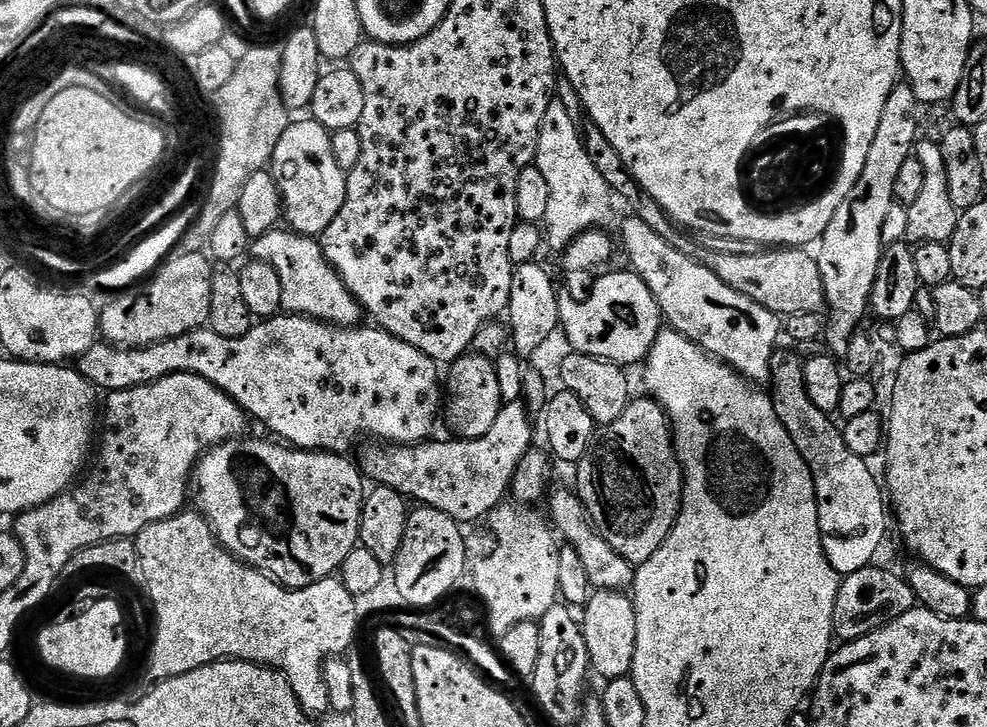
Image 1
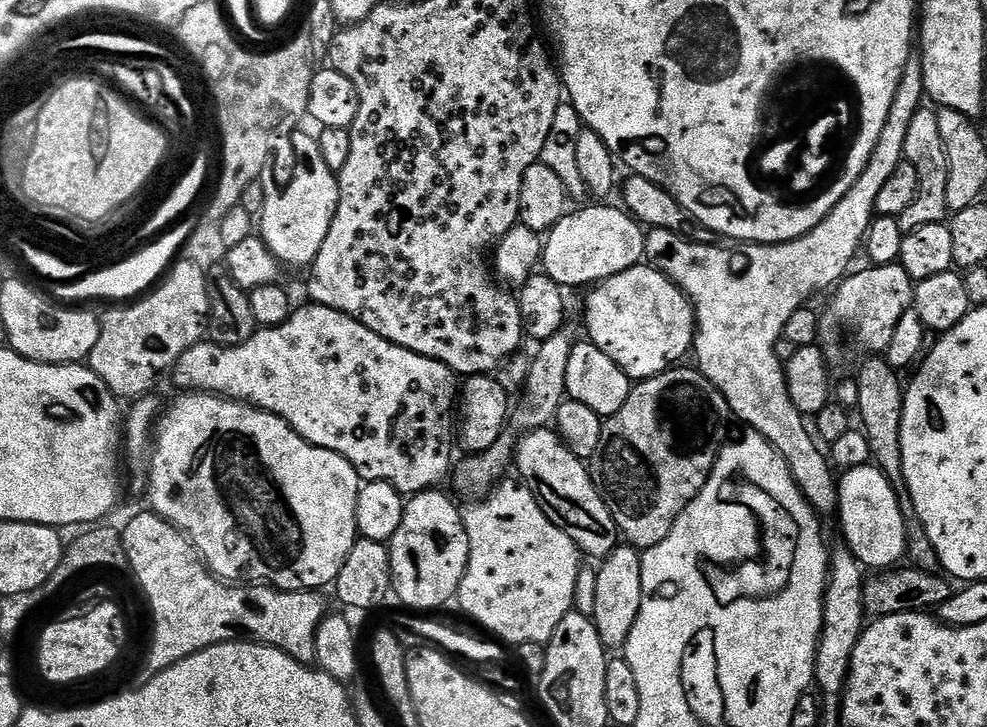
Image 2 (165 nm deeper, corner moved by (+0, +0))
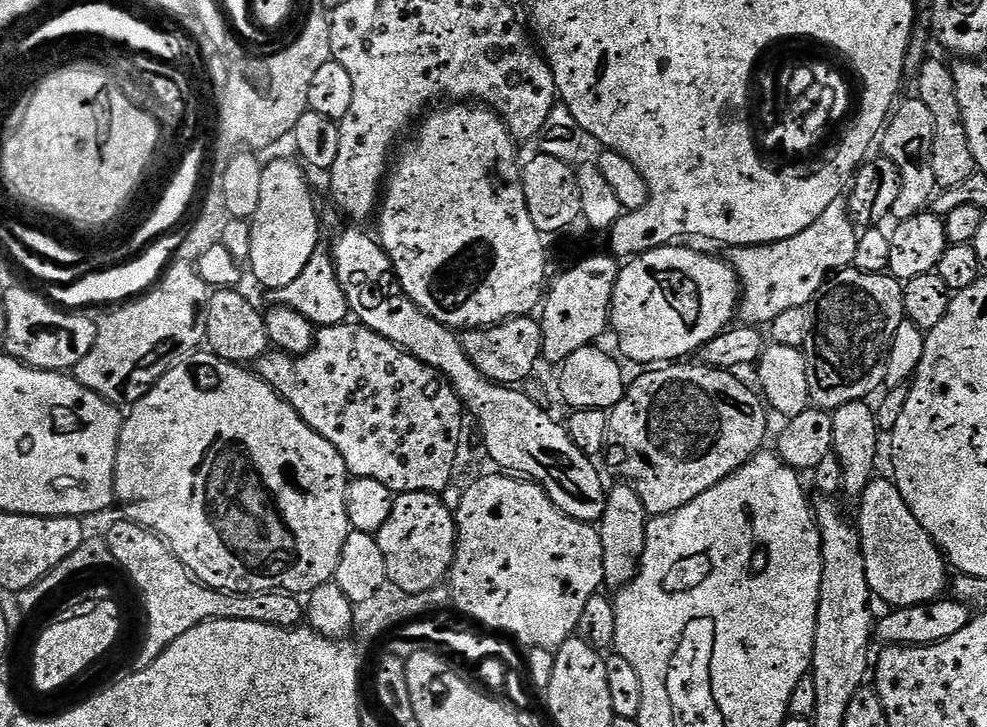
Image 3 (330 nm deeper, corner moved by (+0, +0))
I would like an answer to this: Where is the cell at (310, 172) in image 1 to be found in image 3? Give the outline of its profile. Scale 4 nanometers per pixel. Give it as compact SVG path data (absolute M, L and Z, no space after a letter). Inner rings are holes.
M295 159L292 160L272 160L263 165L262 194L258 198L258 210L250 221L250 258L246 264L252 267L253 278L269 290L290 286L290 282L306 270L306 262L310 262L312 255L321 247L316 200L304 177L305 169Z

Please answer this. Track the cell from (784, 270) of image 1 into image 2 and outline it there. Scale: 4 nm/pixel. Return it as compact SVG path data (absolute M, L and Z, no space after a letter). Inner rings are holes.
M870 356L856 372L858 384L858 402L856 414L860 416L860 426L870 444L870 452L875 467L882 469L887 480L891 482L898 496L899 510L907 523L907 559L909 563L923 572L930 572L939 567L939 560L933 544L929 540L920 521L915 519L916 511L913 508L913 500L910 498L905 478L902 474L901 452L901 418L904 409L904 386L900 384L899 373L889 366L887 359L882 356Z

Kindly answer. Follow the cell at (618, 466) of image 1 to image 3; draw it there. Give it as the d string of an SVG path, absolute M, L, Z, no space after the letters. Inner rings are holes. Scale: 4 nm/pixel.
M672 362L655 370L641 371L644 373L627 385L622 402L611 409L608 417L608 464L642 498L649 517L669 516L694 502L694 498L718 486L718 482L737 472L765 447L770 412L761 397L731 371L710 368L700 362L688 363L692 362Z

